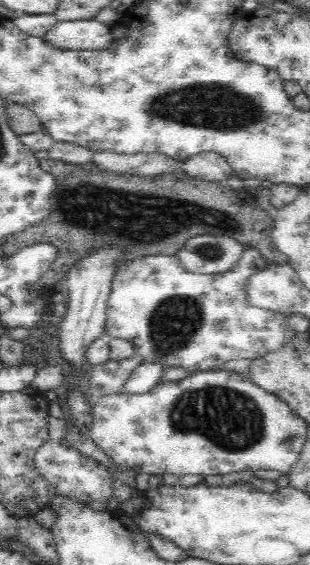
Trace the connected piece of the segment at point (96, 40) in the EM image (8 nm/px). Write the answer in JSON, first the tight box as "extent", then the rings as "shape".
{"extent":[44,18,115,51],"shape":[[[96,18],[73,21],[57,21],[45,35],[44,40],[62,50],[85,51],[85,49],[109,49],[115,39],[112,30]]]}

